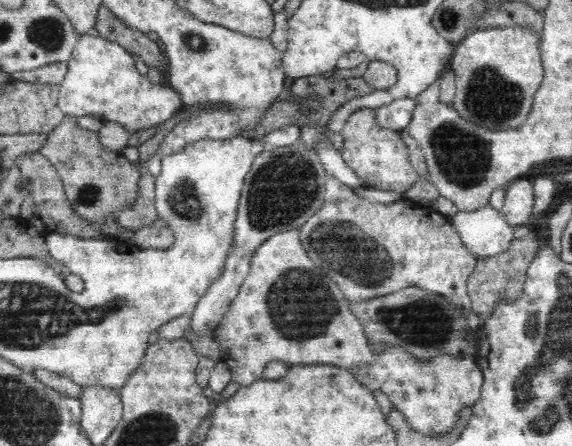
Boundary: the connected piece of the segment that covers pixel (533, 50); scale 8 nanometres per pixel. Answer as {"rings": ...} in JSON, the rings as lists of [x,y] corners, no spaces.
{"rings":[[[519,24],[476,29],[468,33],[466,38],[454,48],[448,65],[456,75],[456,95],[451,104],[460,117],[478,127],[482,126],[494,131],[505,131],[522,126],[528,120],[535,93],[544,80],[539,44],[540,34]]]}

